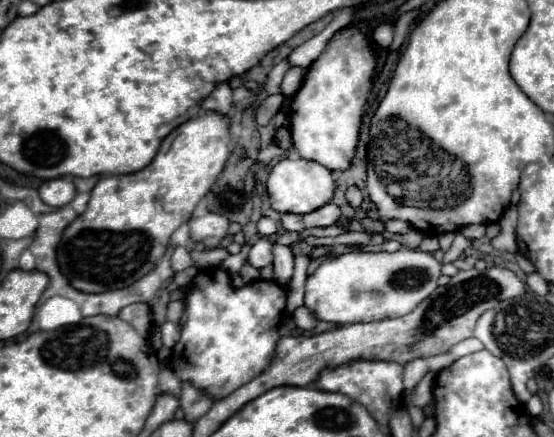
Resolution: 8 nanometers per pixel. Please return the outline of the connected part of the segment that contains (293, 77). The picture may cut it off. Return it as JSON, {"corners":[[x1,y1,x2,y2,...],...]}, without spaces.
{"corners":[[290,67,290,69,288,69,288,73,284,75,284,81,282,81,282,87,280,87,282,95,286,95,286,97,294,95,294,93,296,93,296,89,300,87,300,81,302,81,304,73,306,73,306,69,304,69,304,67]]}

